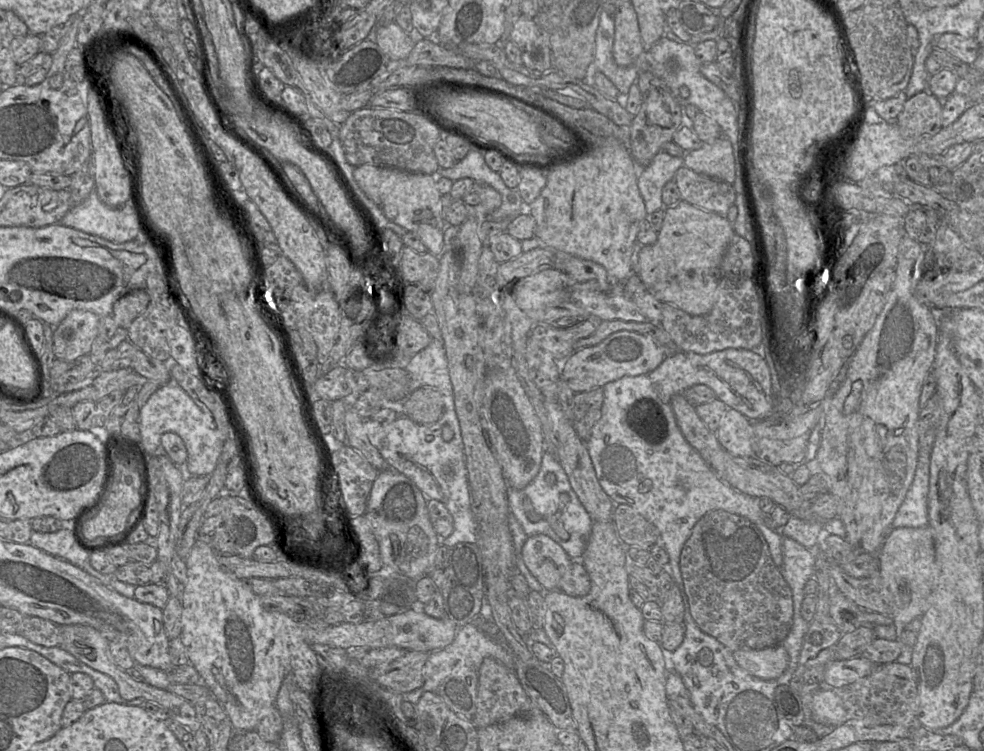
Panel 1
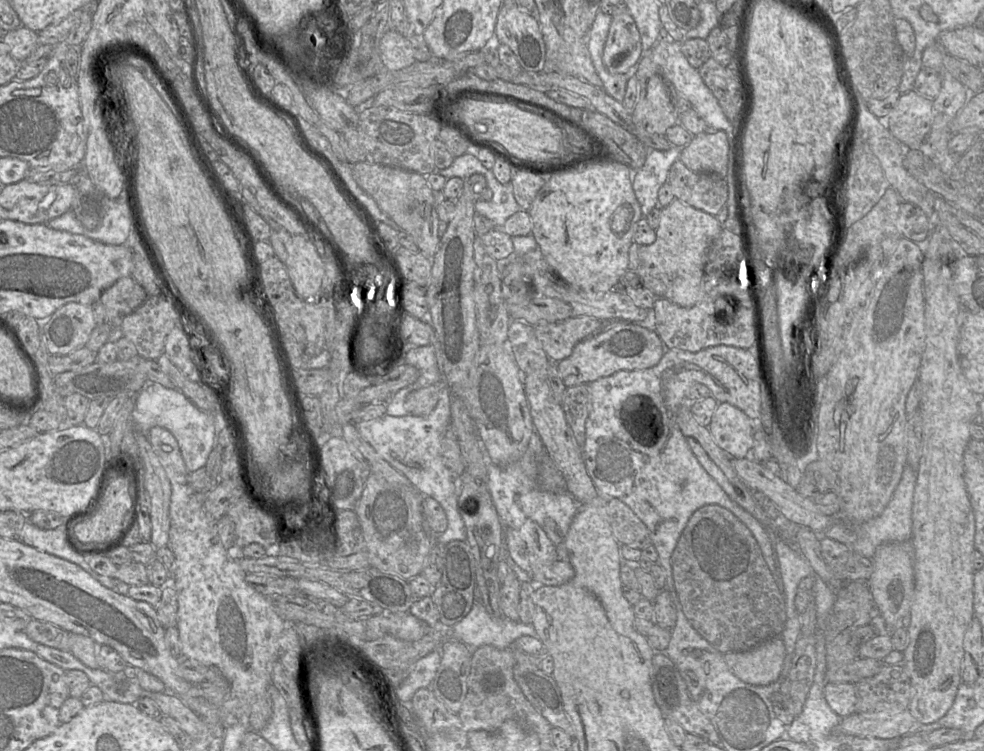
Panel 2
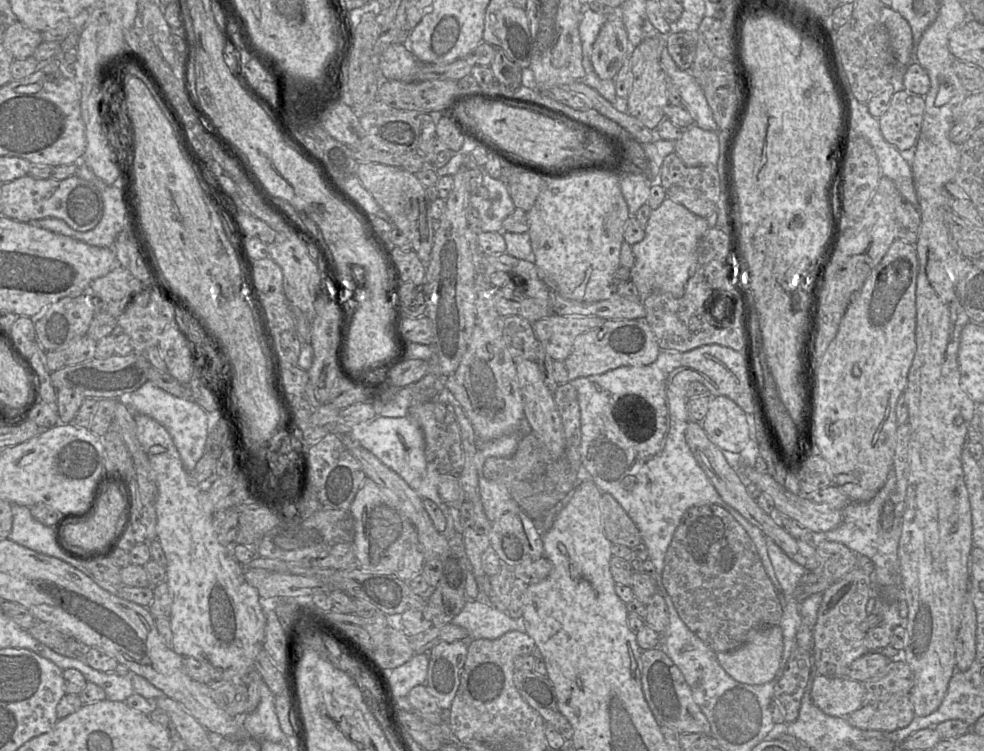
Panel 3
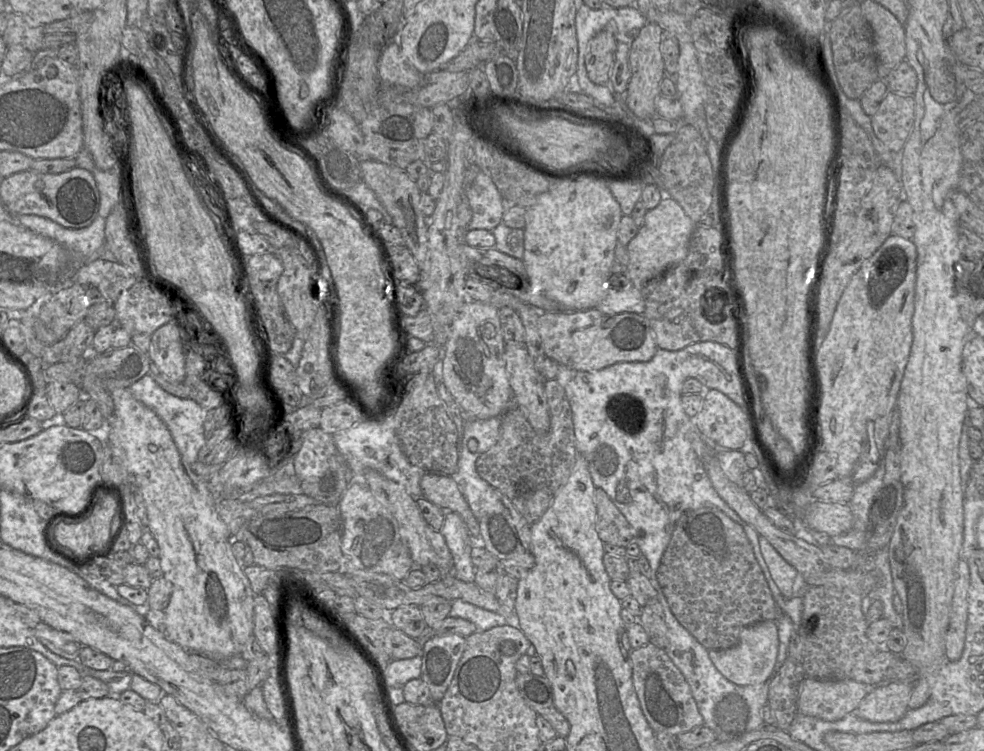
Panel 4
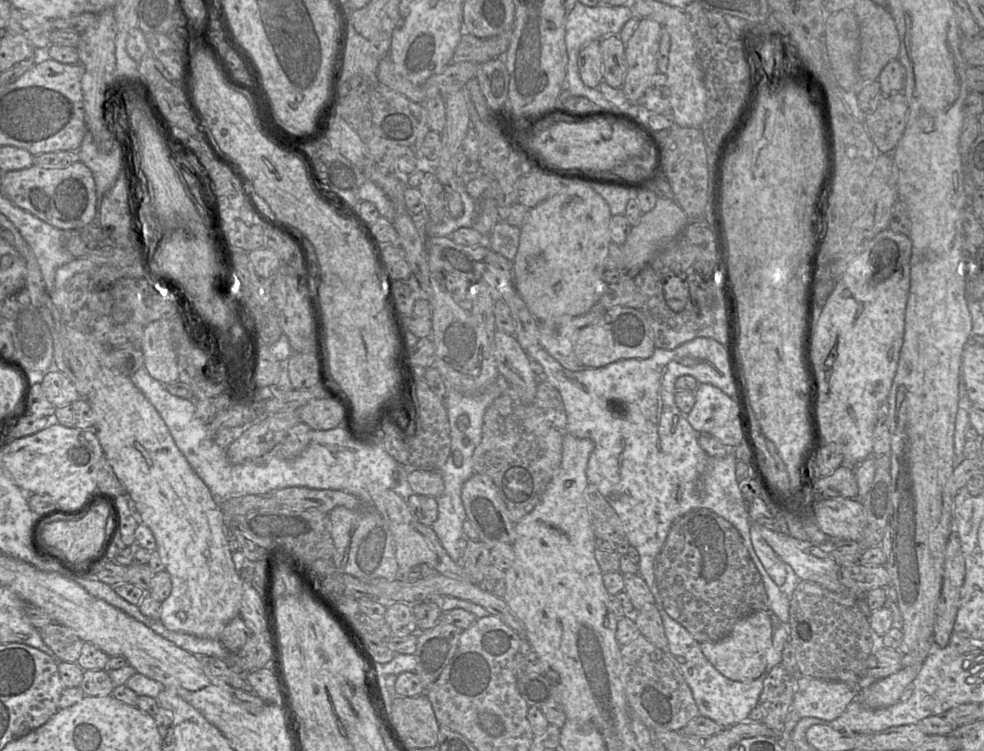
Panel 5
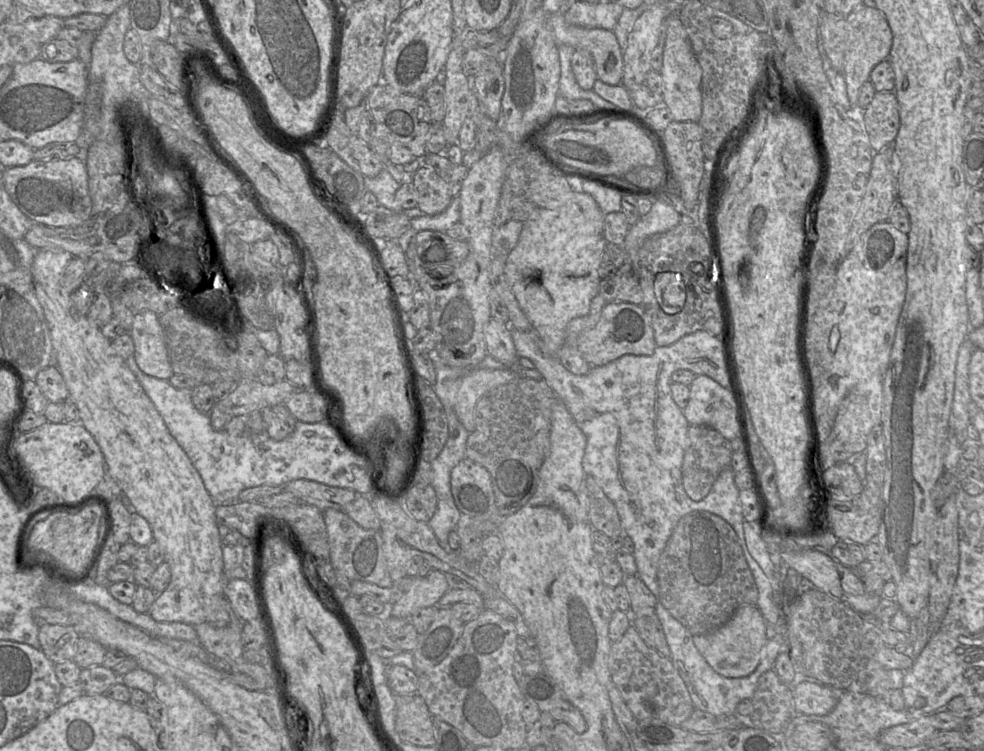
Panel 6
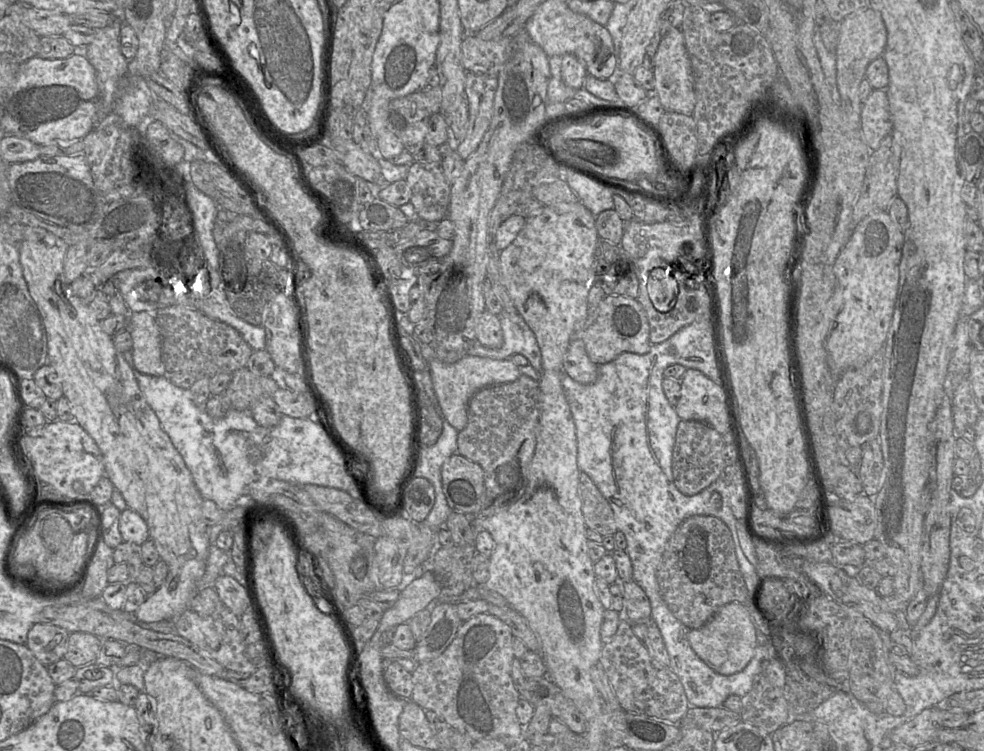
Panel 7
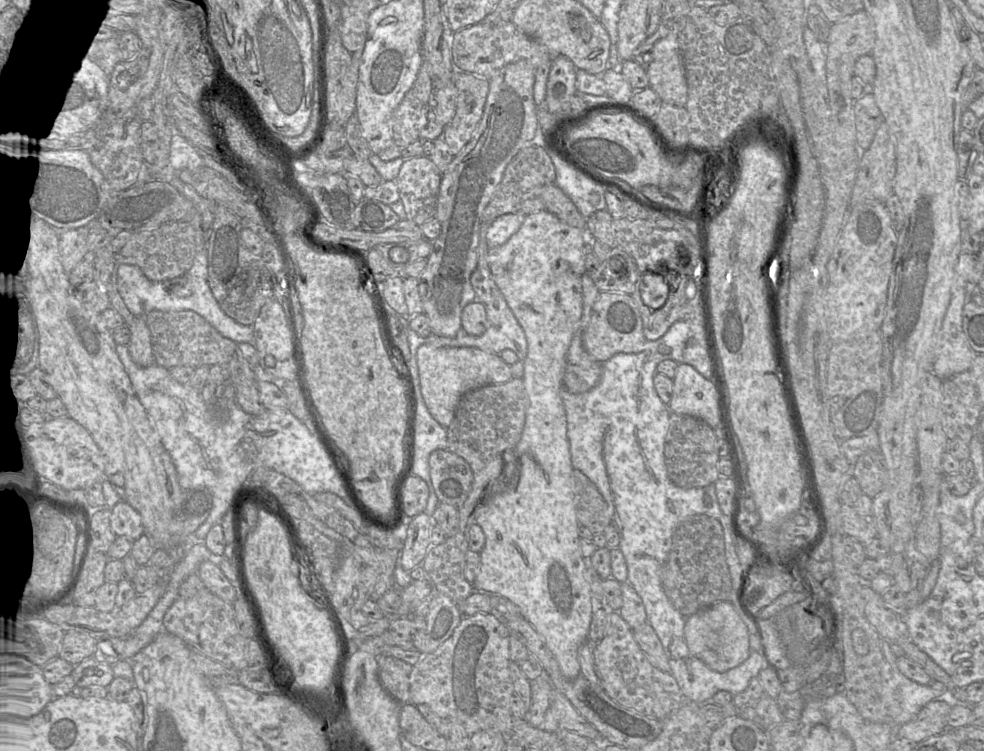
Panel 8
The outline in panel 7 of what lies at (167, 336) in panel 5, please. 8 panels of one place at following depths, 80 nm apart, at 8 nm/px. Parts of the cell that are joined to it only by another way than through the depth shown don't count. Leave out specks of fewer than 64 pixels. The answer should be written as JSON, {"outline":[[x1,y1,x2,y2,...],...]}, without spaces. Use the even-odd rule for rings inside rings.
{"outline":[[133,312,128,320,133,340,132,357,135,368,147,375,165,376,159,329,152,312]]}

